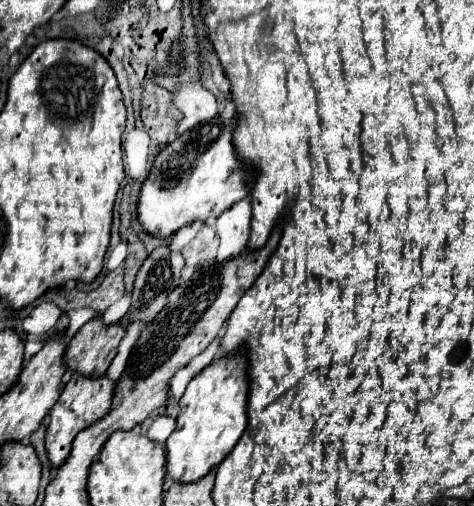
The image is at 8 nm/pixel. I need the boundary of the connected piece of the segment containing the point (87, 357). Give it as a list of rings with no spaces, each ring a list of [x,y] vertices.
[[[102,320],[86,322],[68,344],[64,364],[82,376],[104,376],[118,352],[124,332],[122,324],[106,326]]]

